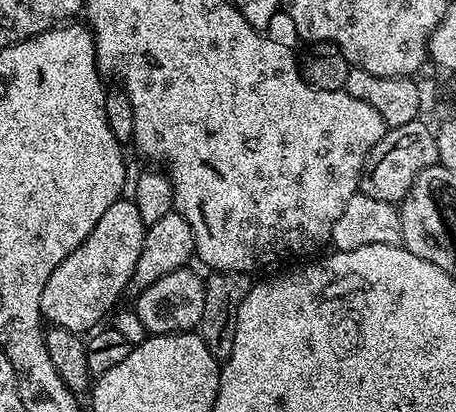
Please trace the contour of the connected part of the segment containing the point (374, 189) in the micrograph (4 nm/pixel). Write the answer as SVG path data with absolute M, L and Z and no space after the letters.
M415 121L408 125L400 125L387 130L386 136L372 149L372 153L362 166L362 179L358 183L361 194L376 197L376 201L388 201L401 204L403 197L412 189L416 177L424 169L438 163L438 140L435 132L430 131L422 124Z

